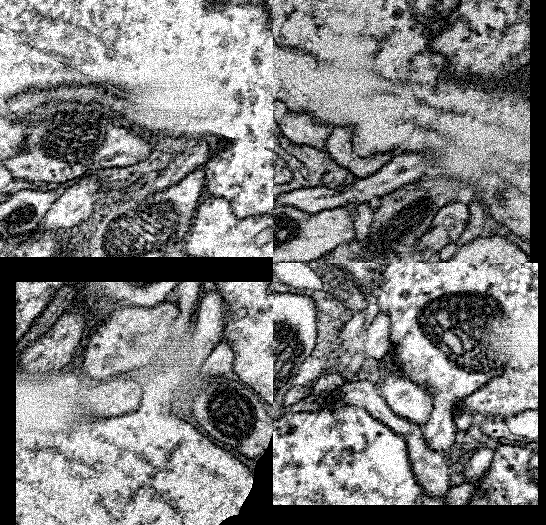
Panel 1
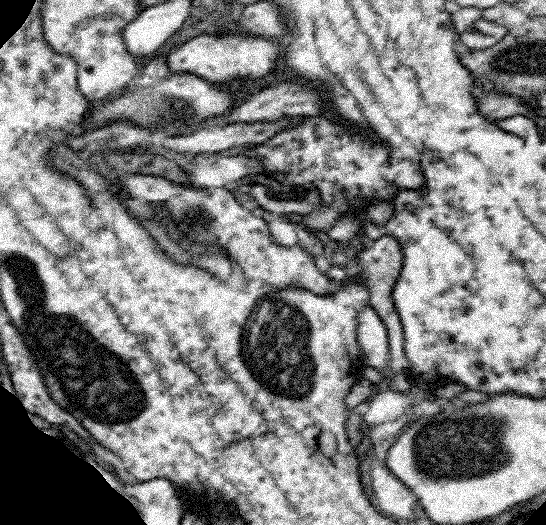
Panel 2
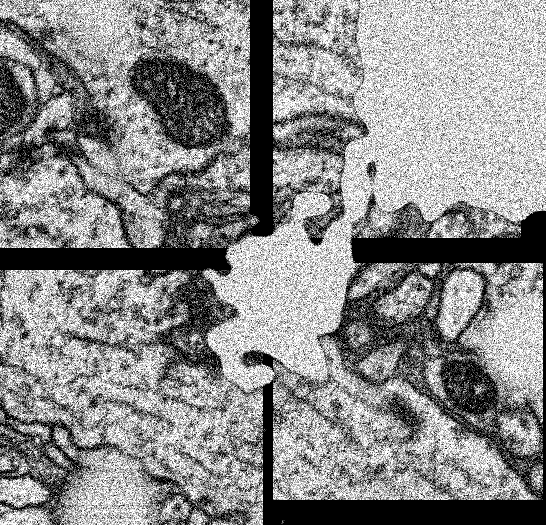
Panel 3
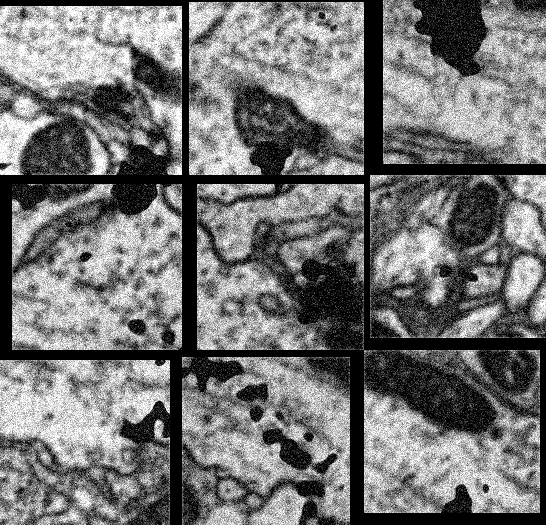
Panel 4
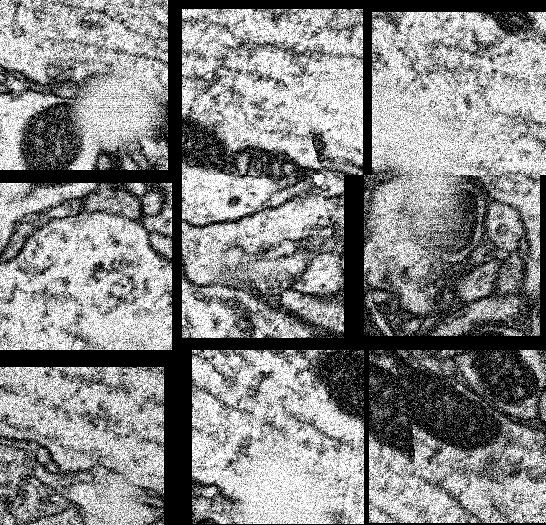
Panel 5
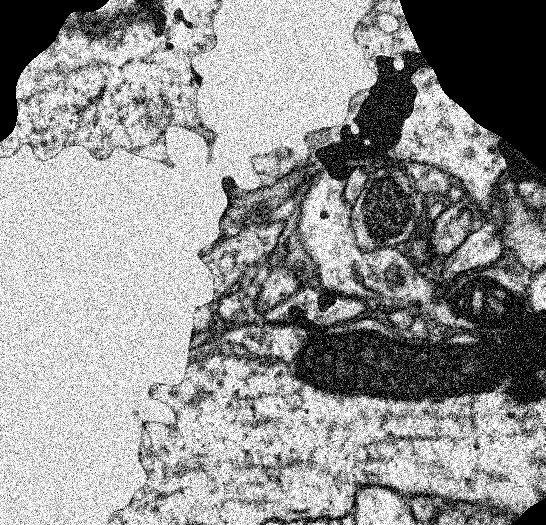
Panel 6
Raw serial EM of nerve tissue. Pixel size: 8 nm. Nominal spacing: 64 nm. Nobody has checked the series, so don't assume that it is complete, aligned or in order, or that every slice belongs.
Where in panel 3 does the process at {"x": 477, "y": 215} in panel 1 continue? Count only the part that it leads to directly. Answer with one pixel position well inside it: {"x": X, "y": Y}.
{"x": 198, "y": 520}

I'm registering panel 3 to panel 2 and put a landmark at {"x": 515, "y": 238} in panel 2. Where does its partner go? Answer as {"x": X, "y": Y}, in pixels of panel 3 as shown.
{"x": 56, "y": 344}

